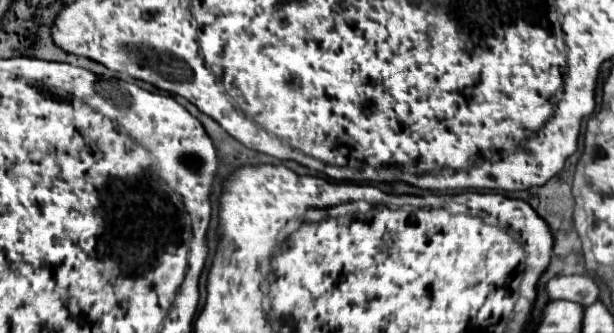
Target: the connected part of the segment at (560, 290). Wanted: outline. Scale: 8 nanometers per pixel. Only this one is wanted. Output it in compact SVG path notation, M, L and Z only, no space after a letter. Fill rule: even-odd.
M556 276L544 288L550 300L570 300L582 306L598 300L598 284L590 276Z

